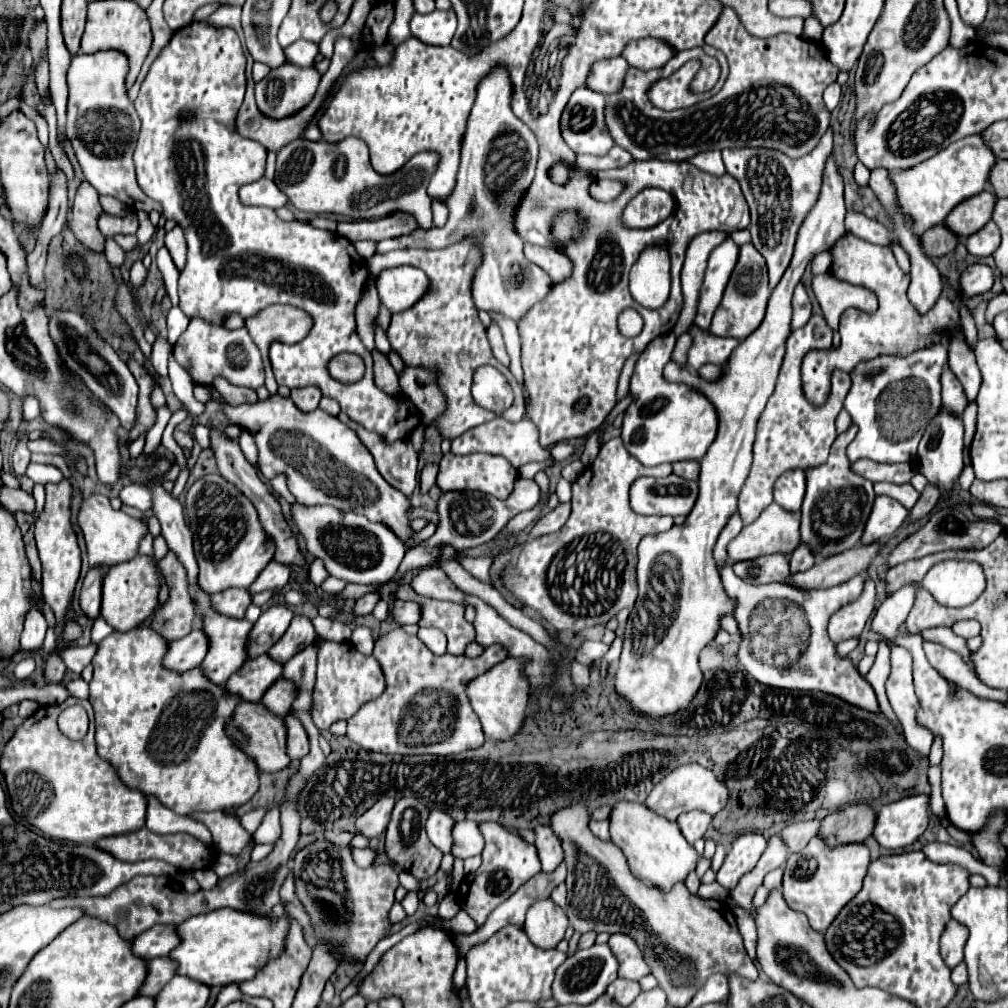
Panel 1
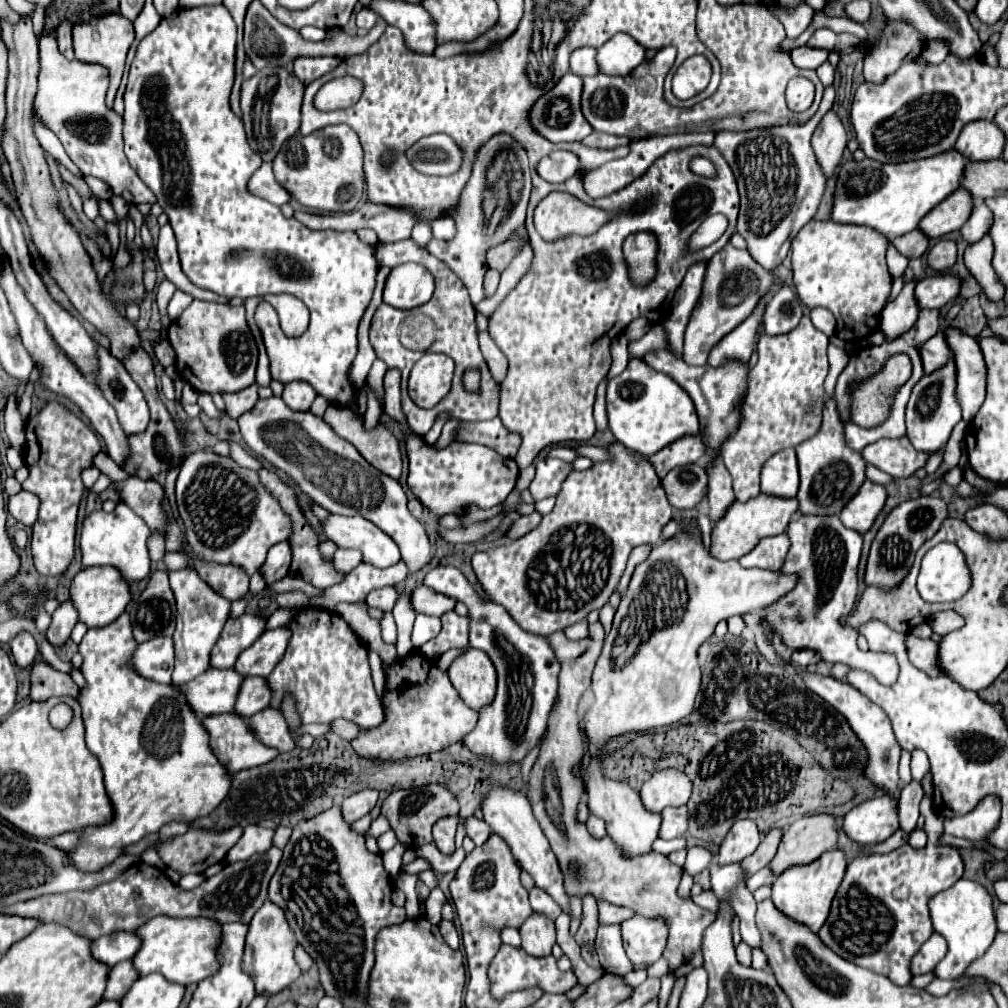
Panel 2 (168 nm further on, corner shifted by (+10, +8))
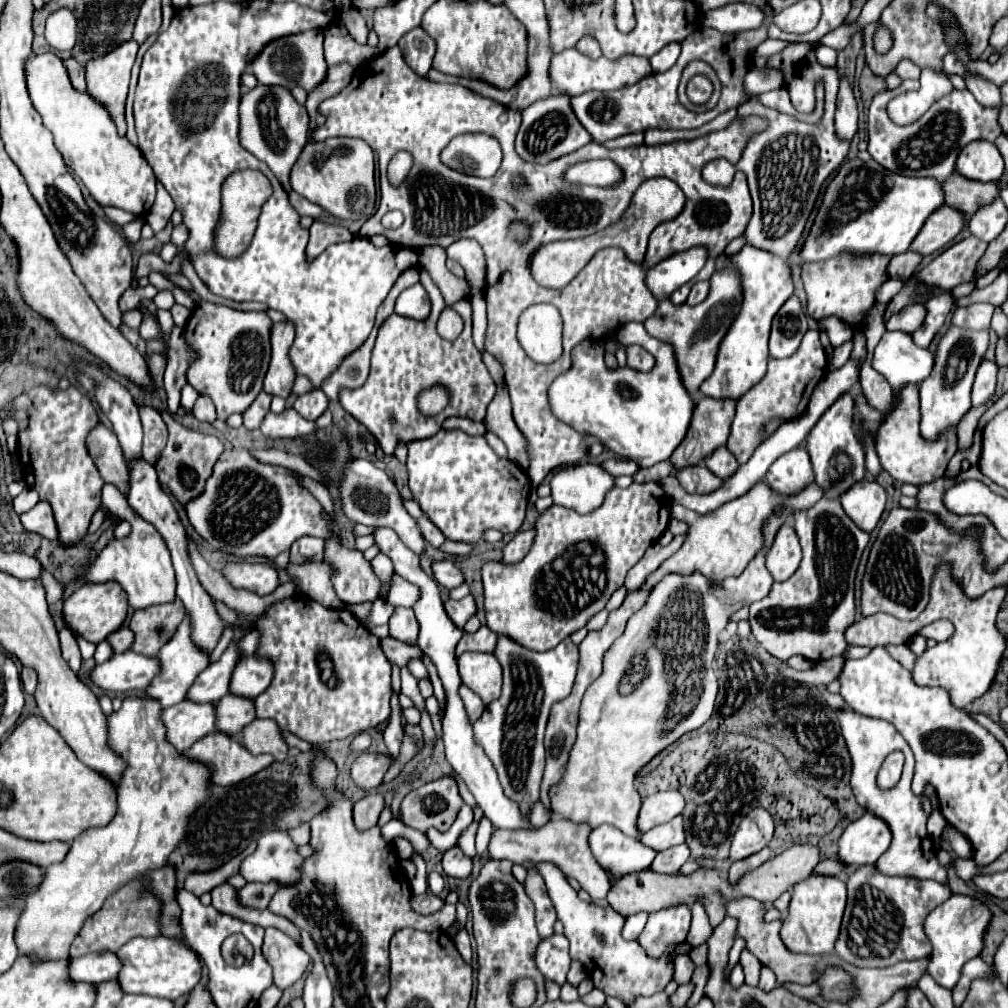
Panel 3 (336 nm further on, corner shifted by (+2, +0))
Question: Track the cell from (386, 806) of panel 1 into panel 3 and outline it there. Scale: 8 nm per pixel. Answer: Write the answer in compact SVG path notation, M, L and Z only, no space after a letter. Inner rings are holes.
M373 793L373 795L367 795L367 797L359 799L353 805L353 819L355 819L357 829L375 827L383 807L385 807L385 801L383 801L383 795L379 795L379 793Z

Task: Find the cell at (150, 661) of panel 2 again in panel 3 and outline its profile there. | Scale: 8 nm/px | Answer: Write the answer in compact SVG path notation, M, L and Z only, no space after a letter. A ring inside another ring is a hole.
M127 651L113 655L109 661L93 669L93 683L105 691L145 691L145 685L159 673L161 661L157 657L141 657L139 653Z

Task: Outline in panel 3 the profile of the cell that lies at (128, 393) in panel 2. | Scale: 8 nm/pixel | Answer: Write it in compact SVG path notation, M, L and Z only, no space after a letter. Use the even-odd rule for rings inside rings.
M139 405L139 417L143 423L143 459L155 463L167 441L167 427L157 409Z

